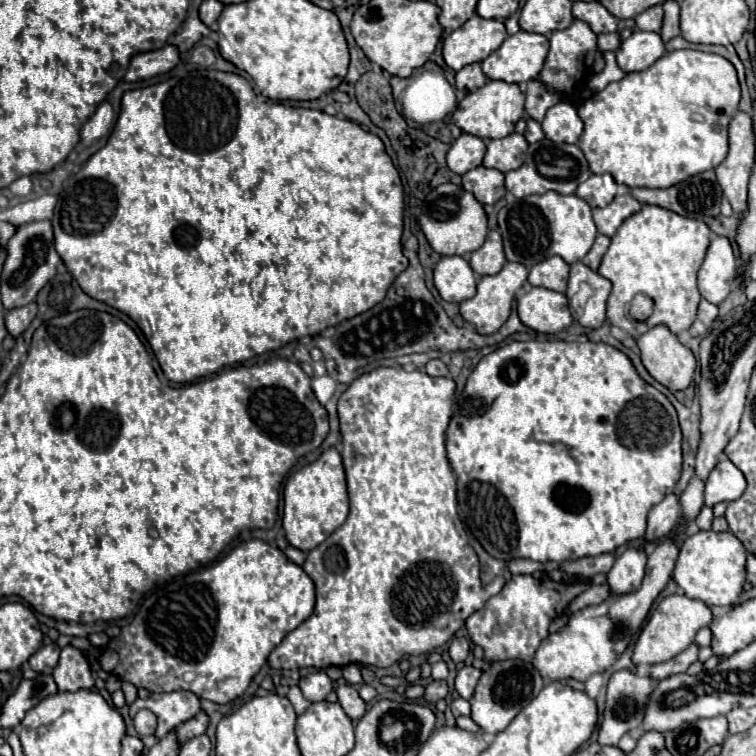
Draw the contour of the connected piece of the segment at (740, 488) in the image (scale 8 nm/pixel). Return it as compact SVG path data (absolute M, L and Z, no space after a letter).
M721 460L705 484L705 506L713 508L717 502L733 502L747 488L747 480L743 472L731 462Z

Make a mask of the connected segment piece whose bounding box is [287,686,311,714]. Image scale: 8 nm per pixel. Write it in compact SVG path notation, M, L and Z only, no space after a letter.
M297 686L289 688L287 698L289 698L289 702L293 704L293 708L295 708L295 712L297 712L297 714L303 714L303 712L309 708L309 704L311 704L309 700L305 700L305 696L299 692L299 688L297 688Z

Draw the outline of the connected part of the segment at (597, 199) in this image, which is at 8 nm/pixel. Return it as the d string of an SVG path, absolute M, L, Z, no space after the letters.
M591 174L589 180L585 180L577 192L579 198L583 198L591 208L603 208L611 204L611 200L617 194L617 182L611 174Z

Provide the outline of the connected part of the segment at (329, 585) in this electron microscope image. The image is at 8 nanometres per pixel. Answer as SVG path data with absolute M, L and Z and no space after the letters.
M377 368L369 374L359 376L339 398L339 420L341 420L341 436L343 436L343 466L347 474L347 488L349 488L349 500L351 510L347 520L317 548L313 548L307 554L307 560L303 564L303 570L311 576L317 590L317 604L315 612L311 614L311 620L307 618L301 626L297 626L293 632L289 632L283 642L271 652L269 666L271 668L327 668L327 666L347 666L347 664L371 664L379 668L393 666L399 662L405 654L419 656L425 652L431 652L445 642L453 638L453 634L465 624L465 620L491 596L485 592L479 580L479 558L475 550L467 542L467 532L457 516L457 480L449 466L447 454L445 454L445 430L451 420L451 406L455 398L455 380L451 378L431 378L427 372L421 370L395 370L395 368Z

